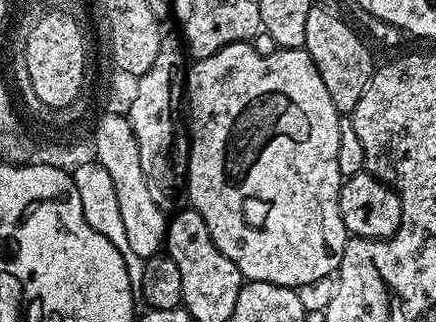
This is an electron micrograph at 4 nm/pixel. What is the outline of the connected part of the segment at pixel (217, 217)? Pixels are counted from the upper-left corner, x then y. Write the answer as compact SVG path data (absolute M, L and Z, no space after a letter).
M236 42L227 48L223 48L219 52L215 52L206 58L198 58L188 67L187 77L183 87L183 98L187 103L187 137L189 139L189 173L187 175L187 198L191 201L192 209L199 212L199 216L203 216L203 224L207 224L207 232L211 232L211 240L215 244L215 248L219 248L219 252L223 252L223 256L227 256L227 260L231 260L235 264L235 268L239 268L242 279L250 282L270 282L271 284L279 284L280 286L291 286L294 288L302 288L301 286L309 286L312 282L321 282L325 277L336 275L337 269L341 266L343 260L343 252L345 251L345 243L347 235L345 225L343 224L343 216L339 216L339 192L341 191L341 183L343 181L339 172L339 128L343 121L342 115L338 114L335 104L331 104L331 95L327 92L327 87L323 85L322 78L315 68L315 64L311 60L311 56L304 48L295 50L286 50L277 48L272 51L274 54L260 54L249 42Z

